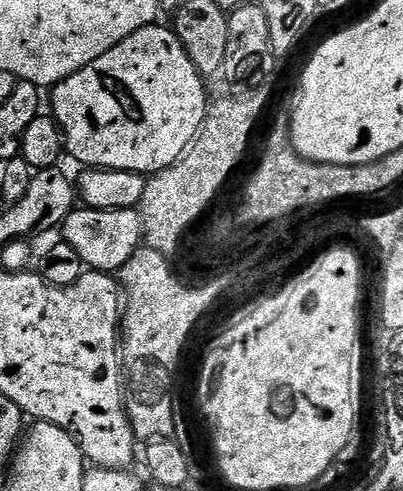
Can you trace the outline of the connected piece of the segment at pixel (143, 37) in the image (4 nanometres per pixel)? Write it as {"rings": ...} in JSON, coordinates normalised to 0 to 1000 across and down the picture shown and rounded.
{"rings":[[[375,51],[328,67],[328,75],[308,75],[308,84],[298,84],[298,92],[268,100],[268,108],[238,116],[238,124],[208,132],[208,141],[179,149],[179,157],[149,165],[129,179],[129,193],[134,193],[129,232],[144,251],[144,261],[154,267],[161,314],[171,322],[176,316],[189,330],[206,332],[201,336],[206,342],[266,340],[268,344],[298,344],[300,348],[335,348],[370,360],[385,348],[404,348],[407,342],[427,338],[434,328],[452,322],[471,305],[481,285],[491,281],[501,265],[501,251],[511,244],[516,232],[516,208],[511,210],[514,163],[504,161],[501,151],[486,141],[486,132],[476,132],[476,116],[467,116],[457,92],[429,61],[419,53],[392,53]]]}

